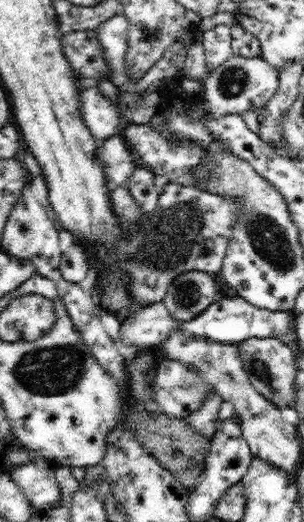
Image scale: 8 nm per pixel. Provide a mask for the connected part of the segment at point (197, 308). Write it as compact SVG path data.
M188 271L171 282L162 301L176 321L191 321L224 296L217 275Z

